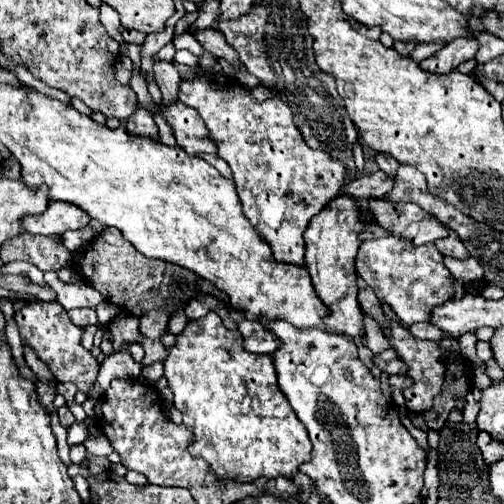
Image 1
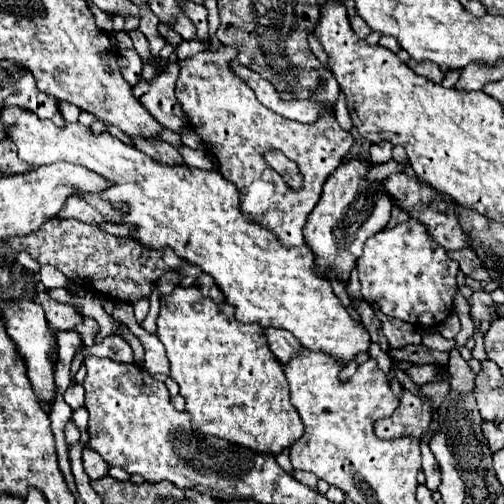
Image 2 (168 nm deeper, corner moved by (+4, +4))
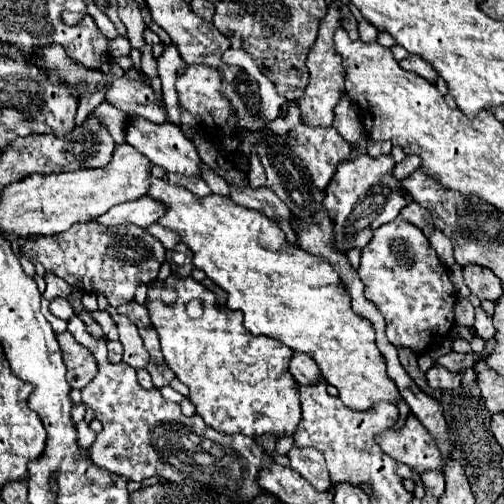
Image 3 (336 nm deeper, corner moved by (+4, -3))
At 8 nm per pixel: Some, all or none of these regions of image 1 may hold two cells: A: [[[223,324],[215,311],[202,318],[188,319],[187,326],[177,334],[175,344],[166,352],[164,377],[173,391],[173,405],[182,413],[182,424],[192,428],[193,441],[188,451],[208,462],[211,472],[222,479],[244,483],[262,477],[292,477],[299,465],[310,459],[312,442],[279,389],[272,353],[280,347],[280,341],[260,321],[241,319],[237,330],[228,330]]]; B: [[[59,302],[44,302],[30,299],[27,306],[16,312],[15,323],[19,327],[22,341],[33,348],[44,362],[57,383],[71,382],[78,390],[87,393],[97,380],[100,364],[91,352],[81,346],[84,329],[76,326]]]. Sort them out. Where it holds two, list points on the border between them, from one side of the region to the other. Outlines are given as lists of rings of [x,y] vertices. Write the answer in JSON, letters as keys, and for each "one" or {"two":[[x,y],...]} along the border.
{"A":{"two":[[238,328],[243,337],[242,345],[248,351],[271,356]]},"B":"one"}

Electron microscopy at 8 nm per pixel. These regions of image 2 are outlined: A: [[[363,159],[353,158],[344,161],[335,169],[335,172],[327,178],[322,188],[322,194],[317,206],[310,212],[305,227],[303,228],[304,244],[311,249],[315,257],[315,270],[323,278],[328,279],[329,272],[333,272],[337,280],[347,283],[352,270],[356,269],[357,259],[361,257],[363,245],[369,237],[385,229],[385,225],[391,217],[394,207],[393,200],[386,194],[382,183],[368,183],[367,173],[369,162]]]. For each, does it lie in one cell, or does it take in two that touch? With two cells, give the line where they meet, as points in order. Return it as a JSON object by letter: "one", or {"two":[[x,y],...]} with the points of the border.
{"A":"one"}

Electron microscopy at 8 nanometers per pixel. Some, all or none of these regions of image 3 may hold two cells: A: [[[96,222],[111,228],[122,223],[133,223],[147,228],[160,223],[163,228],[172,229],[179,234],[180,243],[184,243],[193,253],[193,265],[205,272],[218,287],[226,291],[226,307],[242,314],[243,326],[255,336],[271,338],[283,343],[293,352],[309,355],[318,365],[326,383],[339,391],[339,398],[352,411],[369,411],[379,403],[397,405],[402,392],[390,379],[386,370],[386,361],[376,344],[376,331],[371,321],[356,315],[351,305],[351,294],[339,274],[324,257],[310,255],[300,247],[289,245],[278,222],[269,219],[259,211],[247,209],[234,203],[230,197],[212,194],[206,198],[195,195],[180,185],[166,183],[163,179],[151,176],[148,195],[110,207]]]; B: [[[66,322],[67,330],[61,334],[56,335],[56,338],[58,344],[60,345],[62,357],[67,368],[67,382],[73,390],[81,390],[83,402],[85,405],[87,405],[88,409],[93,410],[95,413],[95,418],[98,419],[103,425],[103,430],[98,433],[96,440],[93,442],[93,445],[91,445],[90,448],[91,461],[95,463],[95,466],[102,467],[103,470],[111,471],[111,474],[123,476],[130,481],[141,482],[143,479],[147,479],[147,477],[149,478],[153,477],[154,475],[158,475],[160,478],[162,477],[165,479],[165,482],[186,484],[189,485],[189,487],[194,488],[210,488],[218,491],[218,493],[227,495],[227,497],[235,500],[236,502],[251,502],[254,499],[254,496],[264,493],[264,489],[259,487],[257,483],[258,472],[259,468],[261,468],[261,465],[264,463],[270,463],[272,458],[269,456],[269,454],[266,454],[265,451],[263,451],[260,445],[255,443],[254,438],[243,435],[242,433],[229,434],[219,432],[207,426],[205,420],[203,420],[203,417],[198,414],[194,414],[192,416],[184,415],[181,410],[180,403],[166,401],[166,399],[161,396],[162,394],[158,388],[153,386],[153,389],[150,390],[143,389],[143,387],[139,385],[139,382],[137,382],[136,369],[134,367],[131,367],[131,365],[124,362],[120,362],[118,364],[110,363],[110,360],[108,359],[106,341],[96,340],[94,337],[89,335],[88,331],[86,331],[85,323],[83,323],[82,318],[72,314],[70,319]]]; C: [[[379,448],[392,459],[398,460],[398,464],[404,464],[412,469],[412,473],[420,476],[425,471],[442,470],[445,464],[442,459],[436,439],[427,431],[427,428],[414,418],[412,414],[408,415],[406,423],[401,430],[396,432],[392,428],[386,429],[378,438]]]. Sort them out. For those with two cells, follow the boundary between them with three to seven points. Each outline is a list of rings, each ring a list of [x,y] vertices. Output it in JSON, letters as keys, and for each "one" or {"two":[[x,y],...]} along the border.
{"A":{"two":[[148,195],[158,200],[166,209],[158,221]]},"B":{"two":[[66,331],[90,350],[97,363],[96,374],[81,390]]},"C":"one"}

